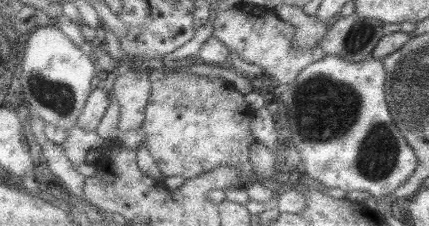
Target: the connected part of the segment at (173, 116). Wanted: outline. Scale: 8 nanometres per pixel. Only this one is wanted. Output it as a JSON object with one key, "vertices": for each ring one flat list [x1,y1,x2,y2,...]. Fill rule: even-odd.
{"vertices":[[153,71,149,77,150,96,143,110,140,133,143,146,150,153,161,177,180,176,187,181,200,176,217,166,229,166,237,172,237,180,244,187,257,181,257,177,248,162,248,149,255,143,250,135,249,122,252,110,242,99,240,91,220,77,195,75,188,71]]}

